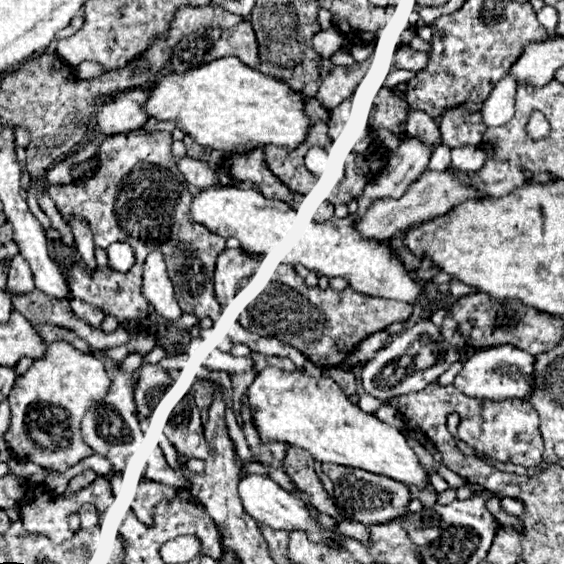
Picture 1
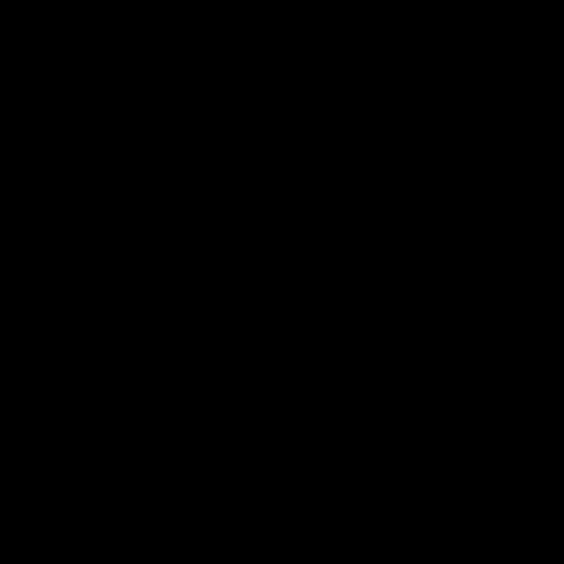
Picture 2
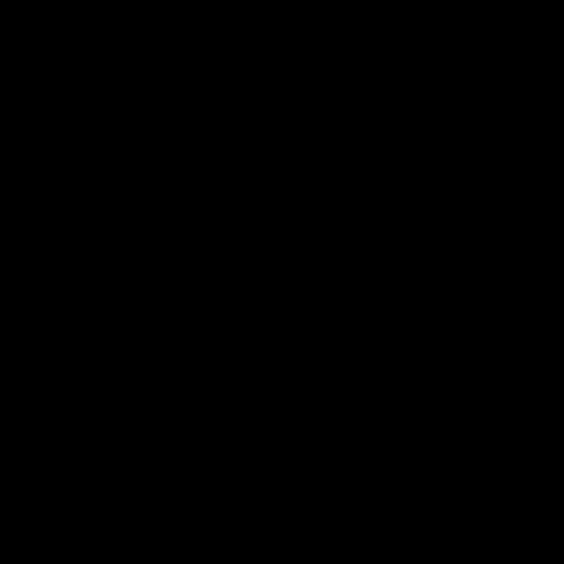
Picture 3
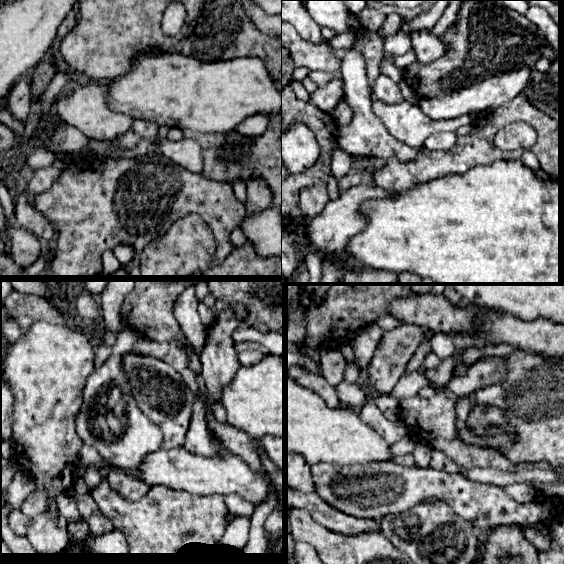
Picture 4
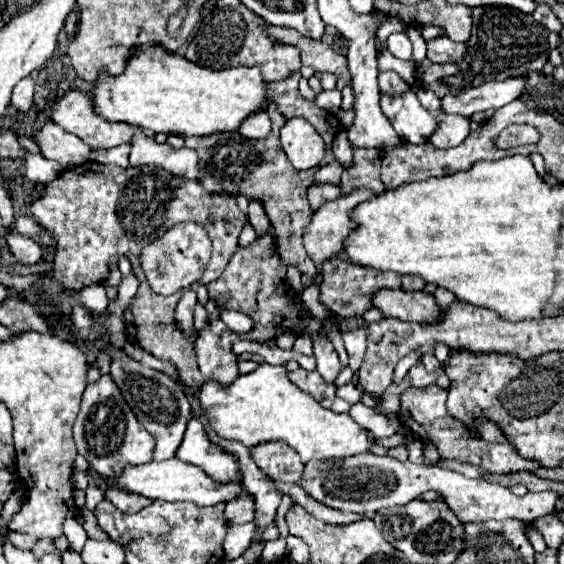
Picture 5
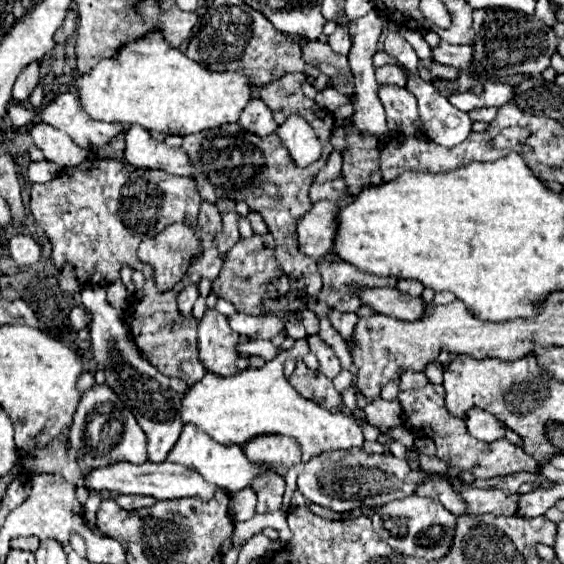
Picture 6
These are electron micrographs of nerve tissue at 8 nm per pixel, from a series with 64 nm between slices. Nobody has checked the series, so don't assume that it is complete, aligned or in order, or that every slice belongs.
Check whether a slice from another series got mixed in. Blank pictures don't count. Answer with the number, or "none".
none

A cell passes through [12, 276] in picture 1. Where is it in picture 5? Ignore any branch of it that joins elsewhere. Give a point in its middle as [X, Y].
[26, 250]

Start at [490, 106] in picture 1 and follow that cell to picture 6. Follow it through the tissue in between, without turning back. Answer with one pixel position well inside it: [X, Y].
[402, 116]

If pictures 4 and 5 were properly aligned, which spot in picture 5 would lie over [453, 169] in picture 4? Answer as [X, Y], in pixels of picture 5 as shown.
[460, 169]

